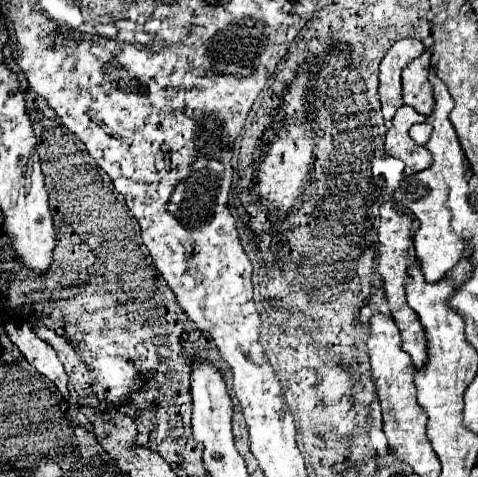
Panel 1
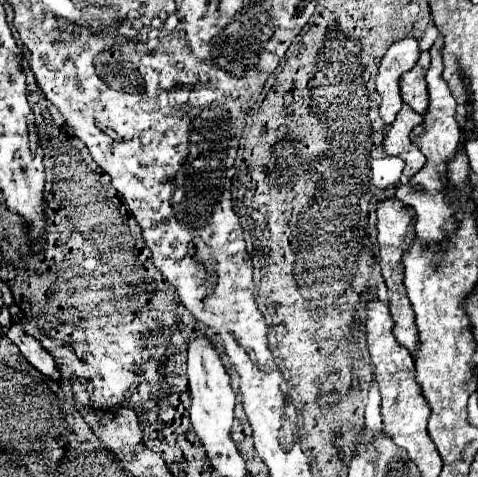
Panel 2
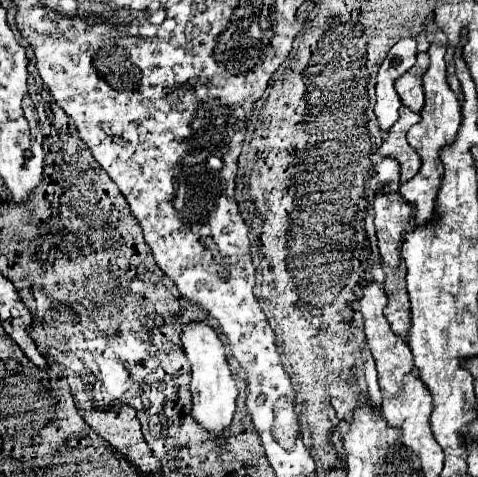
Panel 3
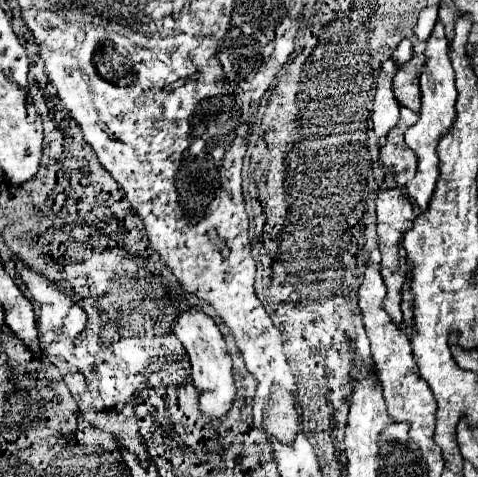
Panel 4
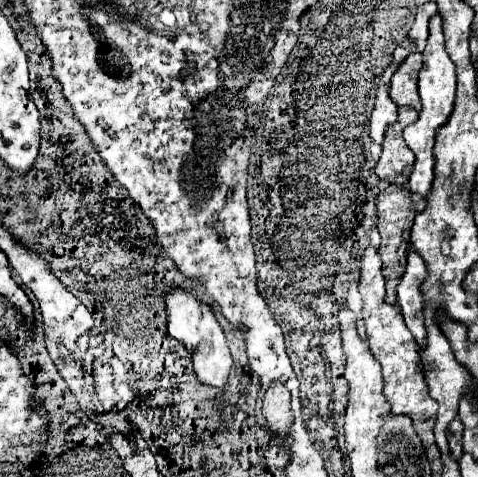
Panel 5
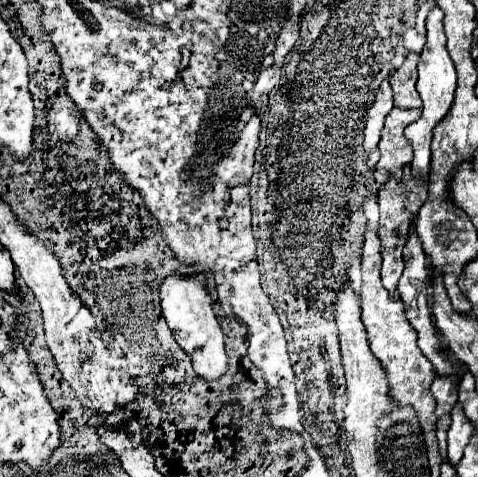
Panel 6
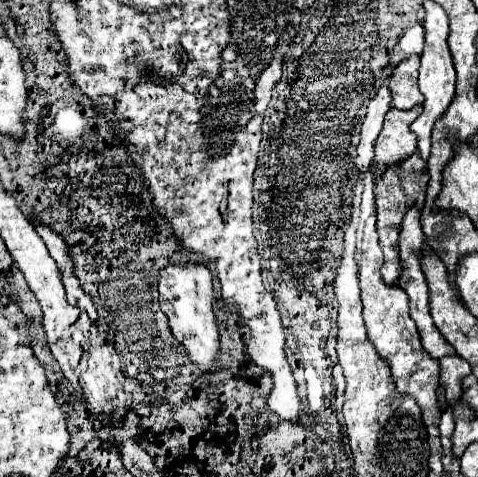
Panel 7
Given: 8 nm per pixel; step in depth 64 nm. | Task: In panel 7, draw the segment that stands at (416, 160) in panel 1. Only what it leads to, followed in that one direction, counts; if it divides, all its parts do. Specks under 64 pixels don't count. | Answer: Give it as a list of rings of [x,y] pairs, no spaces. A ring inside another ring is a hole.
[[[422,106],[412,110],[388,110],[384,118],[384,128],[376,140],[374,156],[374,176],[380,178],[390,166],[400,164],[410,158],[416,150],[416,138],[410,132],[410,124],[420,116]]]

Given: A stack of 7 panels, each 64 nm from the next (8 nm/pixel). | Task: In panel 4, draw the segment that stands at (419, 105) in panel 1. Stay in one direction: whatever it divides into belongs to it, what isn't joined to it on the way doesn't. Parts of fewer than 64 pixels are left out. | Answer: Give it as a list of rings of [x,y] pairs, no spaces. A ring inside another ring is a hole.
[[[414,54],[414,58],[394,76],[394,94],[398,102],[412,112],[420,112],[422,104],[422,92],[420,92],[420,72],[424,68],[426,56],[424,54]]]

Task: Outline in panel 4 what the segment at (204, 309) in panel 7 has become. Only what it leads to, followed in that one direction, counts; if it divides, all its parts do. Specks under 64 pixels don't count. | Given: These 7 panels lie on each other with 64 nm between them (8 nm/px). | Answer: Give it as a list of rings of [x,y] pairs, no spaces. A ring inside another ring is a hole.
[[[196,310],[184,312],[174,322],[172,330],[188,352],[188,358],[192,364],[192,382],[200,394],[198,396],[200,412],[212,420],[224,418],[236,398],[236,386],[234,386],[234,376],[232,376],[232,360],[226,350],[226,342],[222,338],[222,332],[218,330],[216,322],[210,316],[196,312]]]

